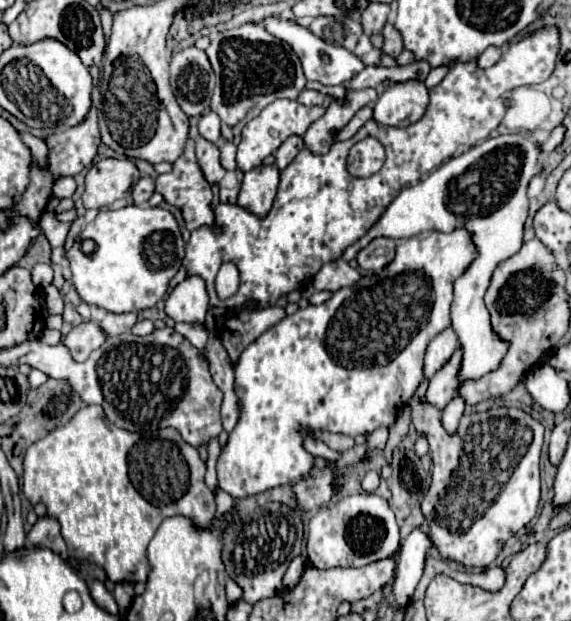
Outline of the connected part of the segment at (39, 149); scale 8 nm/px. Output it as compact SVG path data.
M24 132L24 134L20 134L20 136L22 136L22 142L30 148L34 160L36 160L40 166L46 166L46 154L48 154L48 148L46 148L44 140L40 140L40 138L36 138L36 136L28 134L28 132Z

